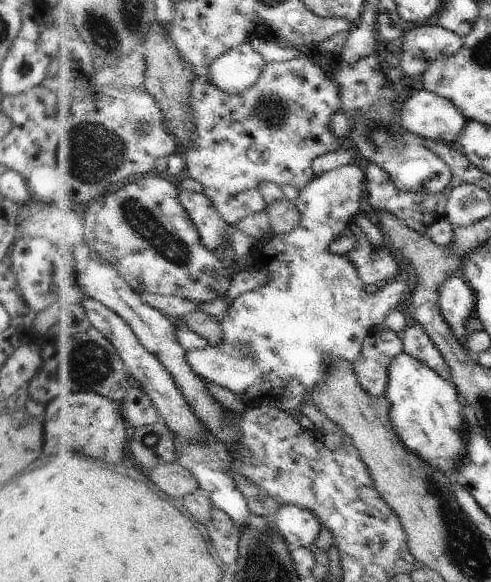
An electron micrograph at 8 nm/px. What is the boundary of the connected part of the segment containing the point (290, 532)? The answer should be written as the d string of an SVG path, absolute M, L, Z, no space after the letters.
M282 505L277 522L283 536L299 548L312 546L323 532L323 522L313 510L301 505Z

